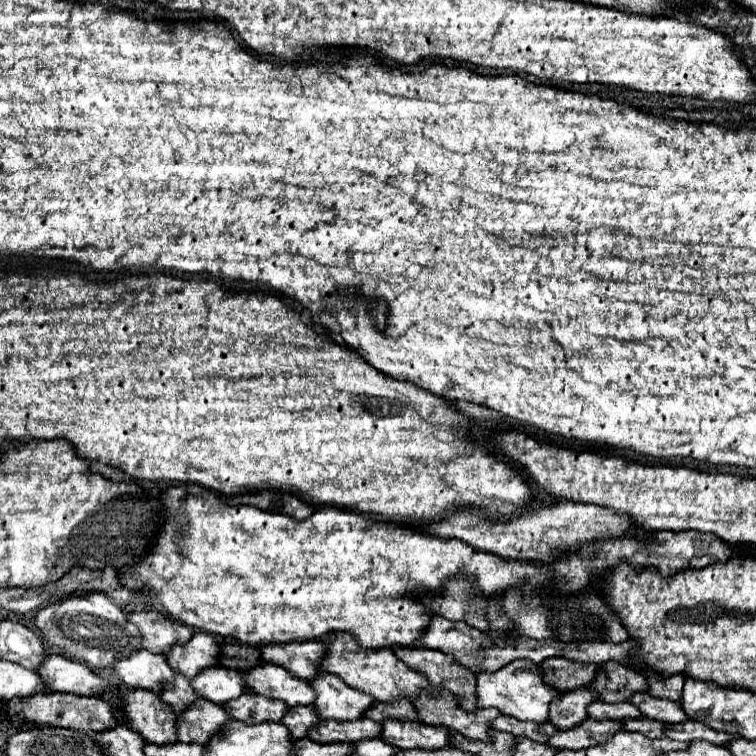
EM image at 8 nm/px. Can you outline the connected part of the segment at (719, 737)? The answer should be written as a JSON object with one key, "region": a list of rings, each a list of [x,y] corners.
{"region":[[[688,720],[682,724],[664,724],[664,734],[670,740],[680,740],[680,742],[692,742],[692,740],[708,740],[712,744],[726,744],[732,738],[738,738],[736,734],[718,734],[718,730],[712,730],[710,726],[704,726],[704,722]]]}

